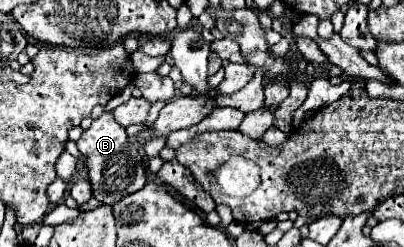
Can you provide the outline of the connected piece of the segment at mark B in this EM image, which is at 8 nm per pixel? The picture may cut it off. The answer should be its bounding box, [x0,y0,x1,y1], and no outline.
[76,112,146,204]

